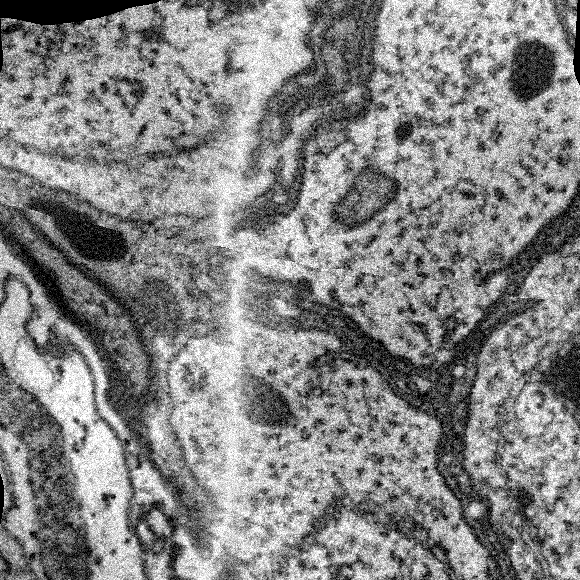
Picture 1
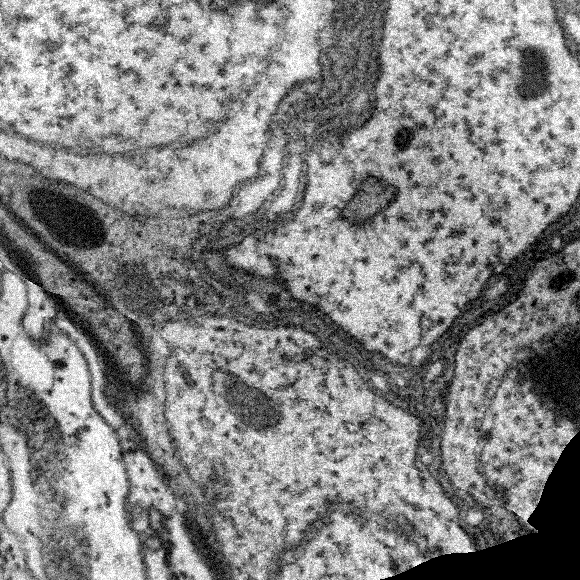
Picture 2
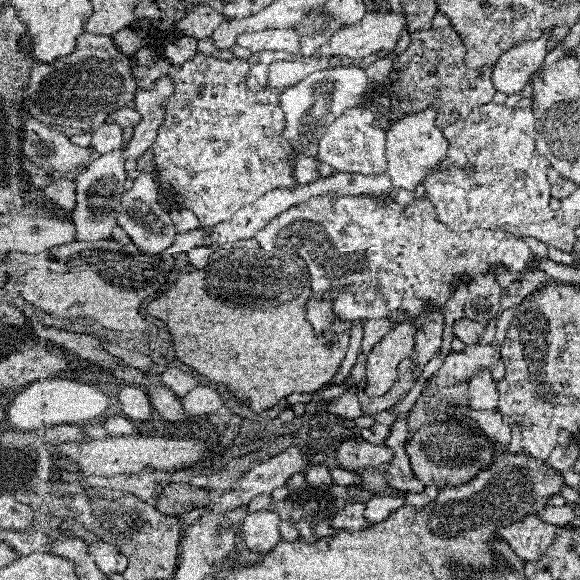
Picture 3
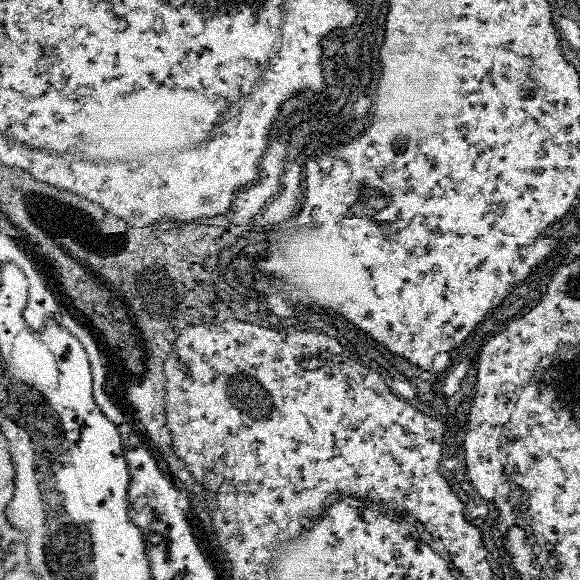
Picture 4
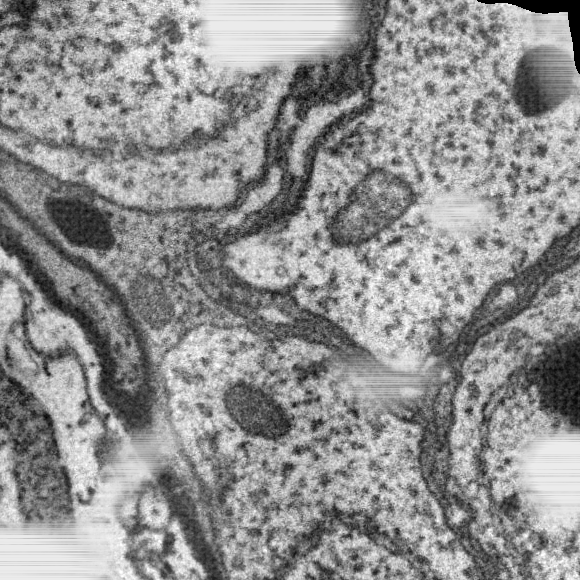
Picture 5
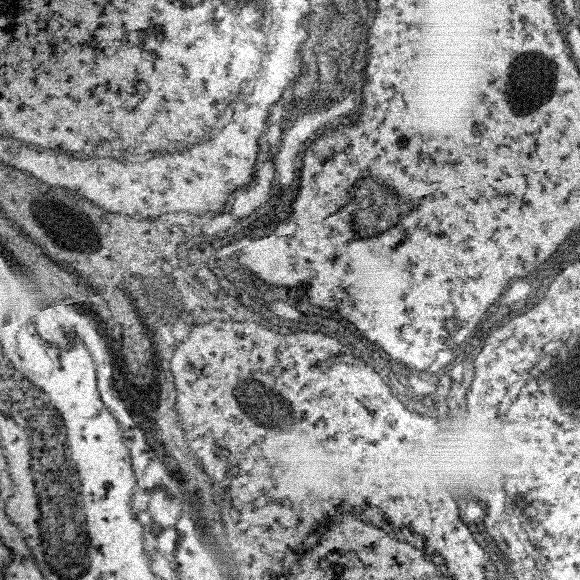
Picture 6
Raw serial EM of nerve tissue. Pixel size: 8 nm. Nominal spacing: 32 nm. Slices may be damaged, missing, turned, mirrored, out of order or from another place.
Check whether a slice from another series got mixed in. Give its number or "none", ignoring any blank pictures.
3

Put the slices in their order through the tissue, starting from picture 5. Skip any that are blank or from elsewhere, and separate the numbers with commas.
5, 6, 1, 2, 4

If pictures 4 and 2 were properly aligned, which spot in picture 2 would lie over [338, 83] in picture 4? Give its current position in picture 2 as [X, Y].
[341, 79]

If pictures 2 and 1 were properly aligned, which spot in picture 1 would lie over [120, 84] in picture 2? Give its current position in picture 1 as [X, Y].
[116, 93]

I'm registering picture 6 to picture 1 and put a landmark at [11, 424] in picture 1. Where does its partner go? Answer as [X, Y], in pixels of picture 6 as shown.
[13, 412]

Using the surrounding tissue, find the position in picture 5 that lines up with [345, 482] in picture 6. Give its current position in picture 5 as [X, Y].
[332, 485]

